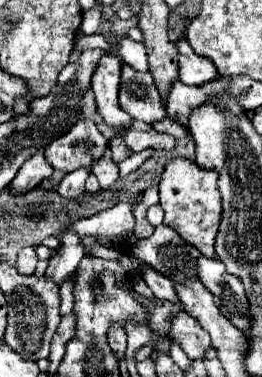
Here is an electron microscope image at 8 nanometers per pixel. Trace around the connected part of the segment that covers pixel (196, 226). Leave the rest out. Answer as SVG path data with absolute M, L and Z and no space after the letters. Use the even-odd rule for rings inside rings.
M172 159L166 165L160 181L160 207L166 213L164 225L172 227L184 241L194 245L206 257L214 257L214 237L218 233L222 213L222 199L216 181L218 173L198 169L198 165L188 159Z

